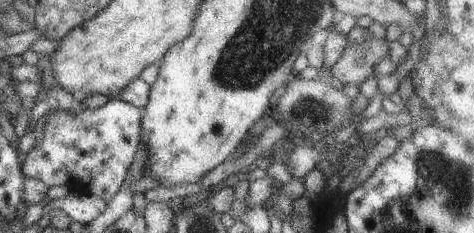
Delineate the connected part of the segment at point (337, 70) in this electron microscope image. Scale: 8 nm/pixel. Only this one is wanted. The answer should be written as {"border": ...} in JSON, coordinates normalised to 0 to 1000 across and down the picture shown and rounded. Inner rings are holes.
{"border":[[[778,150],[766,176],[732,172],[713,262],[698,288],[700,335],[722,361],[762,361],[787,309],[787,283],[821,245],[821,193],[808,163]]]}

